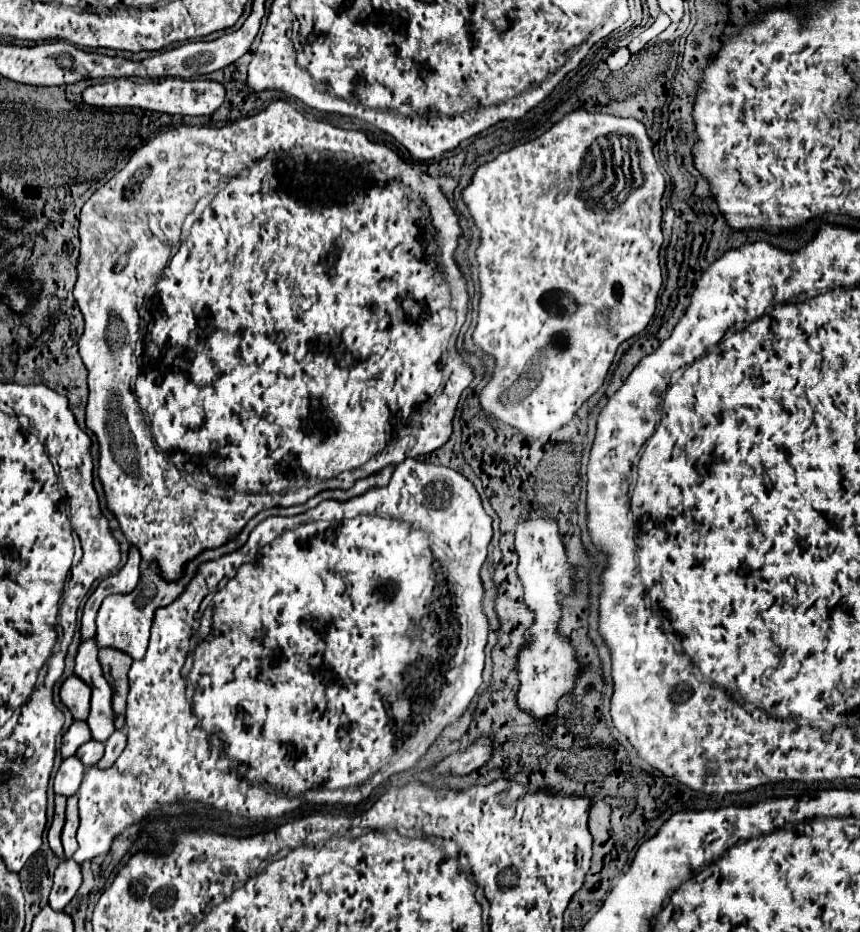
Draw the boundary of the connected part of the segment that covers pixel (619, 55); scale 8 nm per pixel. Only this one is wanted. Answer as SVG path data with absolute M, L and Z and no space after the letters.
M619 48L617 52L613 52L609 58L607 58L607 66L615 72L615 70L621 70L627 62L629 62L629 58L631 58L631 52L629 52L629 48Z

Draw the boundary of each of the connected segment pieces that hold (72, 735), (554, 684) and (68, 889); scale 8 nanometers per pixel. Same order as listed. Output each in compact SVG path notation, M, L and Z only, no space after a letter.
M75 720L69 730L63 734L63 744L61 744L61 754L63 758L67 756L73 756L77 752L77 748L81 744L85 744L87 740L91 738L91 732L89 732L89 724L83 722L83 720Z
M531 514L531 522L521 526L515 534L515 550L519 554L519 566L517 574L525 588L525 602L529 608L535 610L535 622L525 632L529 636L529 644L519 654L519 694L517 702L519 706L535 716L537 720L549 716L557 708L559 696L573 690L575 676L581 672L581 666L575 660L575 650L569 644L567 638L563 638L557 630L559 620L559 608L555 594L559 590L567 592L571 586L571 568L567 564L565 548L561 546L557 524L551 518L539 518L537 514Z
M69 858L55 870L55 884L49 894L49 906L53 910L63 910L77 894L79 886L81 886L81 868L73 858Z

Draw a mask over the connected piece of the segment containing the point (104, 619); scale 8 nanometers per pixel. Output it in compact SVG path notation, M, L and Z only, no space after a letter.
M387 466L387 468L383 468L381 472L371 474L369 478L357 480L349 490L323 490L323 492L319 492L317 496L309 498L305 504L297 504L297 506L289 506L289 508L275 506L275 508L269 508L269 510L259 512L253 520L249 520L249 524L247 524L233 540L229 540L229 542L223 544L223 546L217 546L217 548L211 548L211 550L203 550L197 558L193 558L191 562L187 562L185 568L183 568L183 576L181 576L179 580L175 580L175 582L167 582L165 578L161 578L159 564L157 564L157 562L149 562L147 566L143 566L143 570L141 570L141 580L139 580L139 584L137 584L137 588L135 588L133 592L129 592L129 594L111 594L111 596L107 596L107 600L101 604L99 614L97 614L97 642L99 642L99 648L113 646L113 648L123 650L125 654L129 654L133 660L141 660L141 658L145 656L145 652L147 652L149 632L151 632L155 608L171 604L171 602L183 592L183 588L189 584L189 580L195 576L195 570L197 570L197 566L199 566L201 562L215 560L215 558L223 556L223 554L229 554L229 552L241 548L241 546L245 544L249 532L251 532L259 522L263 522L267 516L295 516L295 514L301 514L301 512L305 512L305 510L309 510L309 508L315 508L319 502L329 500L329 498L335 498L335 500L349 500L349 498L353 498L353 496L357 496L357 494L369 490L371 486L385 486L385 484L389 482L393 470L395 470L395 466Z

